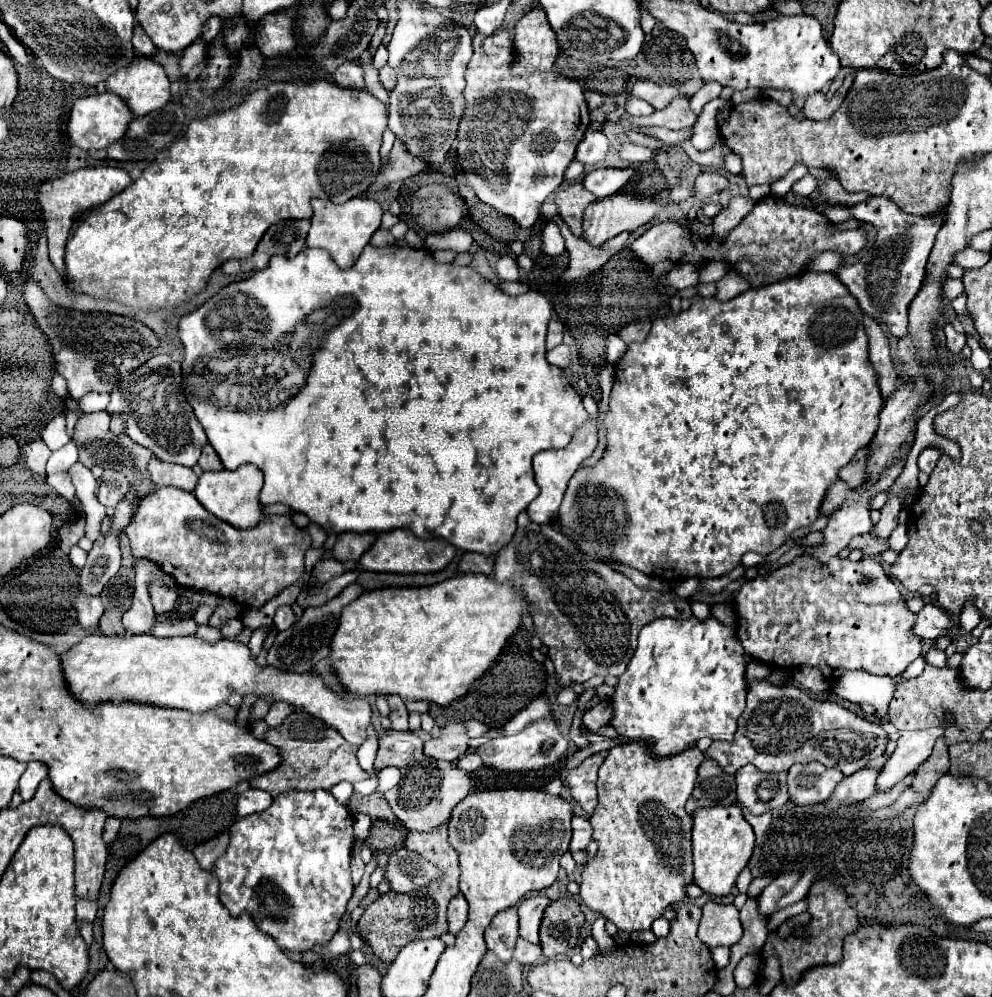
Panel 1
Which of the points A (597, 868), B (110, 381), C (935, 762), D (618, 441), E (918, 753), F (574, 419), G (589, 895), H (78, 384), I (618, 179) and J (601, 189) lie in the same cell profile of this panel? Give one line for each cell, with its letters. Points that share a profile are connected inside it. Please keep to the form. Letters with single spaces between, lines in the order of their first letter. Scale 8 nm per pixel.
A G
B H
C
D
E
F
I J

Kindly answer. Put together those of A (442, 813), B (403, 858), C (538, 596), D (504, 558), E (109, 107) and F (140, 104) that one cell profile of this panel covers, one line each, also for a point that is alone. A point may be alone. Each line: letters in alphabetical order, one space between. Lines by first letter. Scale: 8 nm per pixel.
A
B
C D
E
F

